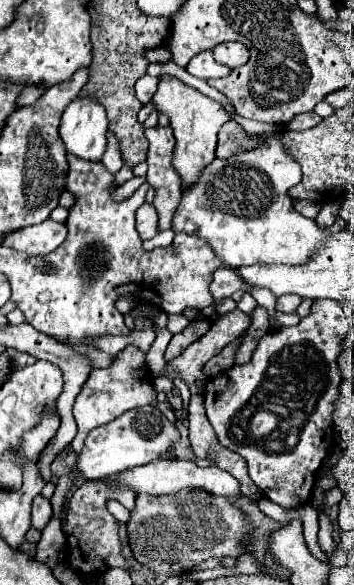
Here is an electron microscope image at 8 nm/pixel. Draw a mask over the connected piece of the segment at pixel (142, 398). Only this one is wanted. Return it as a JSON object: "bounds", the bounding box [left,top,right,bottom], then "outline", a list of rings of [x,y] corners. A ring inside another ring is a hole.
{"bounds":[71,346,157,454],"outline":[[[127,346],[127,350],[121,350],[115,356],[115,362],[109,368],[93,370],[89,374],[87,382],[83,384],[83,390],[79,392],[79,396],[75,398],[75,404],[73,404],[73,416],[77,422],[77,436],[73,438],[71,446],[77,454],[79,454],[79,450],[83,450],[85,438],[93,428],[115,420],[119,414],[123,414],[131,408],[157,402],[157,394],[151,386],[151,376],[145,368],[147,366],[143,360],[143,352],[135,350],[135,346]]]}

